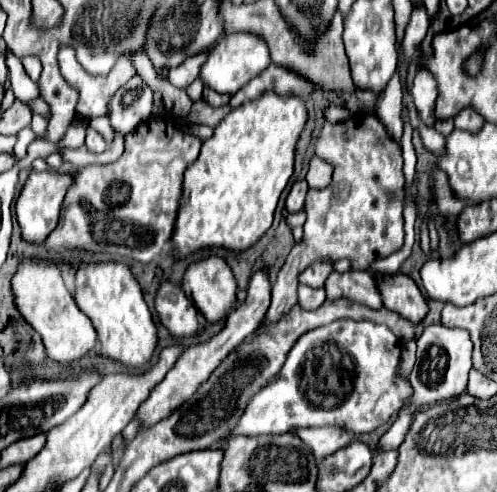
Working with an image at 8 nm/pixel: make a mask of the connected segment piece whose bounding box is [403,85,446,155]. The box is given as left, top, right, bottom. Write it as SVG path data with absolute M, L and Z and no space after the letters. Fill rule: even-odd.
M403 85L403 105L409 109L409 118L413 129L418 130L422 139L422 142L427 150L435 155L442 155L445 152L446 138L439 132L437 132L432 126L427 126L423 121L417 117L418 110L415 109L413 101L407 97L405 93L405 85Z

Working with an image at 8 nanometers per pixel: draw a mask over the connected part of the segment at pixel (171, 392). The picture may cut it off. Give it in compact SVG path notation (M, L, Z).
M257 271L257 273L251 277L245 303L239 305L235 311L231 311L231 313L227 315L223 329L221 329L217 335L213 335L209 341L187 347L187 349L181 353L181 357L177 359L175 367L173 367L173 369L165 375L165 379L153 389L153 393L149 395L149 399L139 407L137 419L141 421L141 427L151 427L151 425L155 425L155 423L161 421L163 417L167 417L173 409L177 409L177 405L181 405L185 399L189 399L189 397L197 391L197 387L201 385L201 381L205 381L205 379L215 371L215 367L217 367L233 349L237 349L237 347L261 325L261 321L265 319L265 313L267 313L267 309L269 309L269 301L271 301L271 285L269 285L269 281L267 281L267 273L265 273L265 271Z

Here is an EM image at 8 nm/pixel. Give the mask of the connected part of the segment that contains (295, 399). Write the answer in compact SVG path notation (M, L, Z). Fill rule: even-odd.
M337 319L329 325L307 331L299 337L297 345L287 353L287 361L281 367L281 373L261 389L245 417L237 423L237 429L229 435L269 435L269 433L285 433L297 427L321 427L321 425L341 425L351 433L369 433L379 425L387 423L391 415L395 415L403 401L411 395L407 379L397 379L395 369L401 357L399 339L383 325L375 325L371 321L355 321L355 319ZM331 343L339 347L341 353L331 353Z

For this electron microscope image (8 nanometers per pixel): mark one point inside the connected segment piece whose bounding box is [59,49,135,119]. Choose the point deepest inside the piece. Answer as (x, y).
(94, 92)

